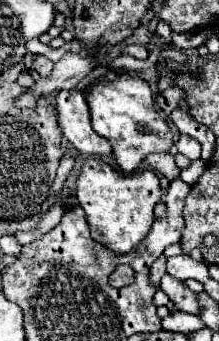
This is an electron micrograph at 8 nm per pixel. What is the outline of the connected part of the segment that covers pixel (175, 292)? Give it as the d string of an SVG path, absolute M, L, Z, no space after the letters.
M168 273L162 277L160 289L163 289L169 295L169 299L175 303L175 307L179 311L193 313L193 315L197 315L201 311L201 305L197 303L197 293L193 293L185 283L177 281L175 277Z

